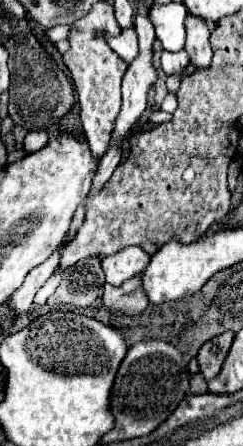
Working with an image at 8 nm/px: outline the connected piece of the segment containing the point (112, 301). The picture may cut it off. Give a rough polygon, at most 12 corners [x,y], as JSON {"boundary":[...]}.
{"boundary":[[142,276],[104,284],[104,306],[128,316],[148,306]]}

